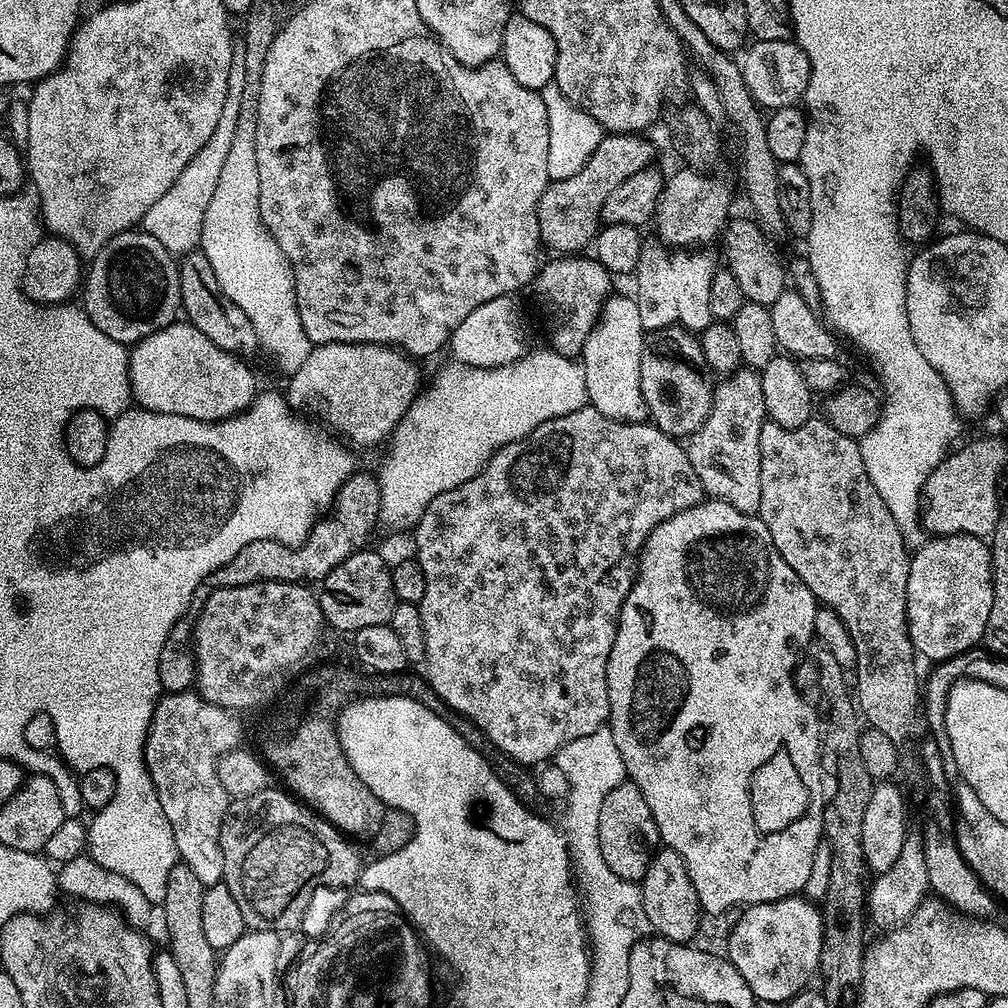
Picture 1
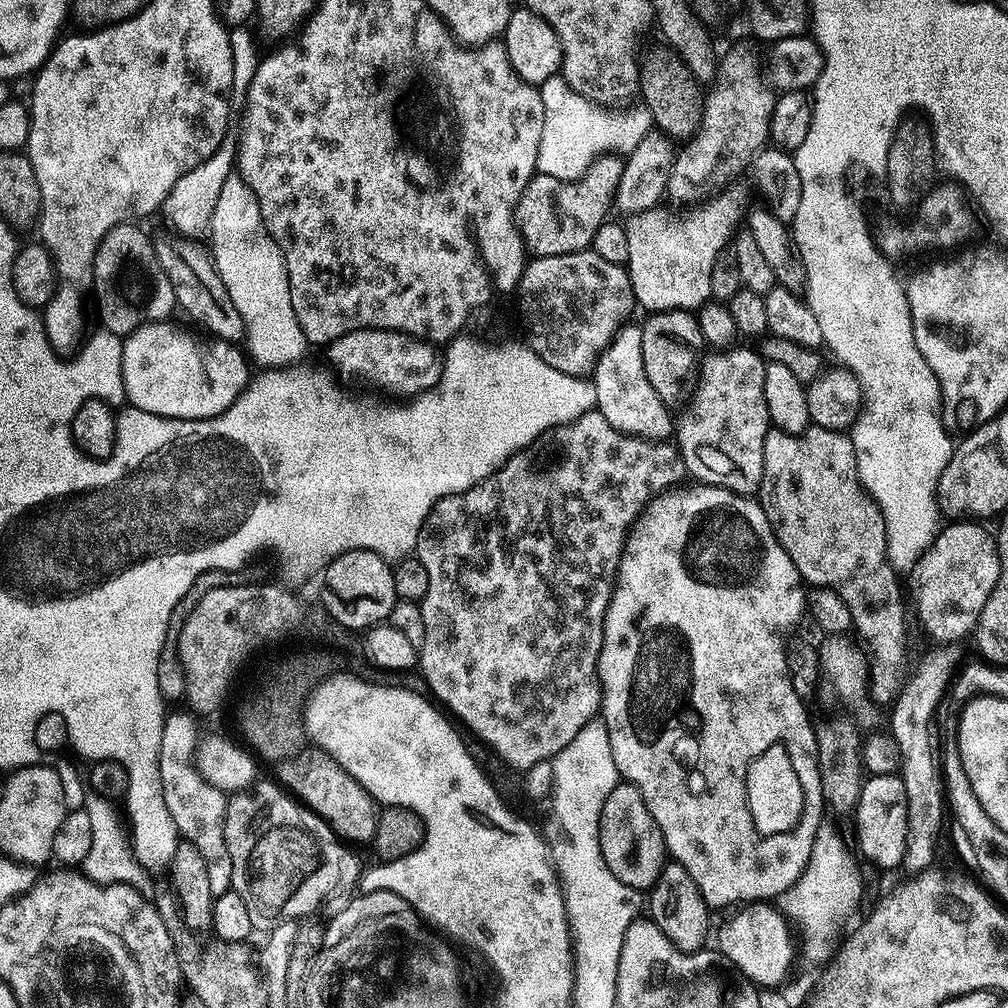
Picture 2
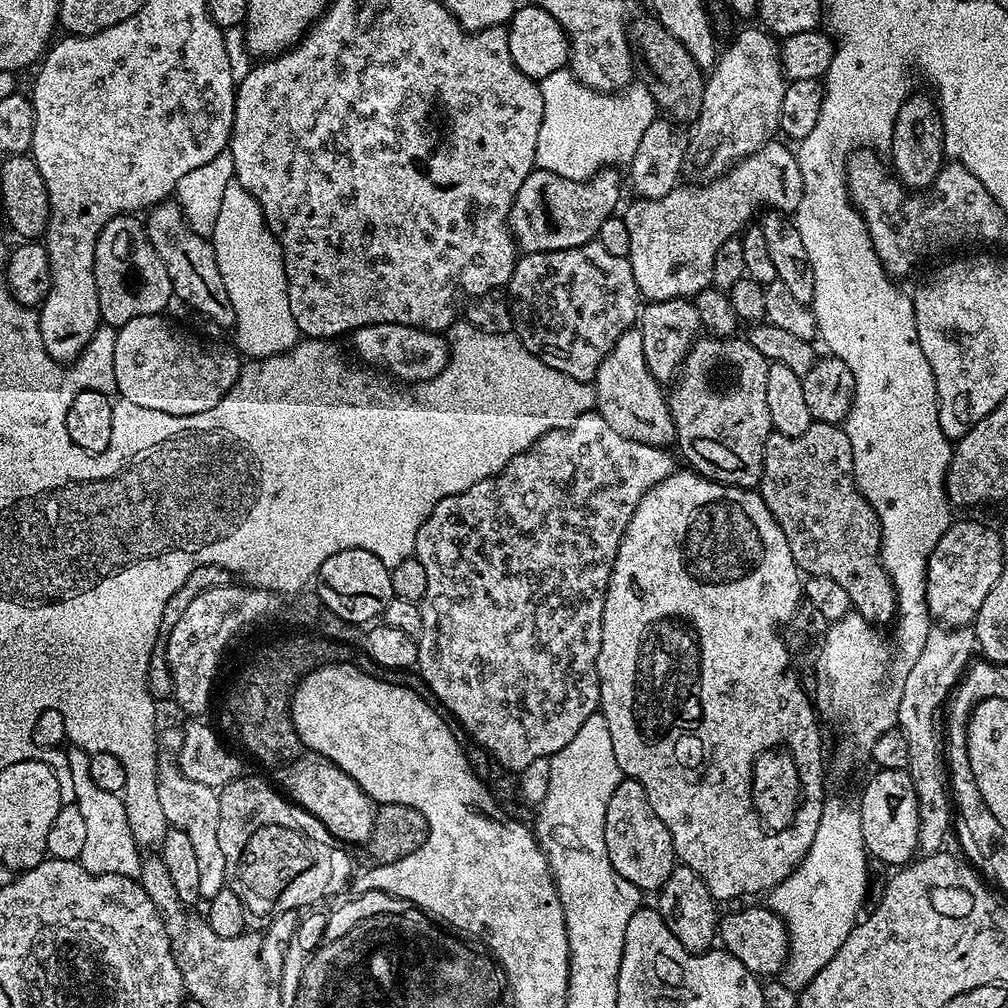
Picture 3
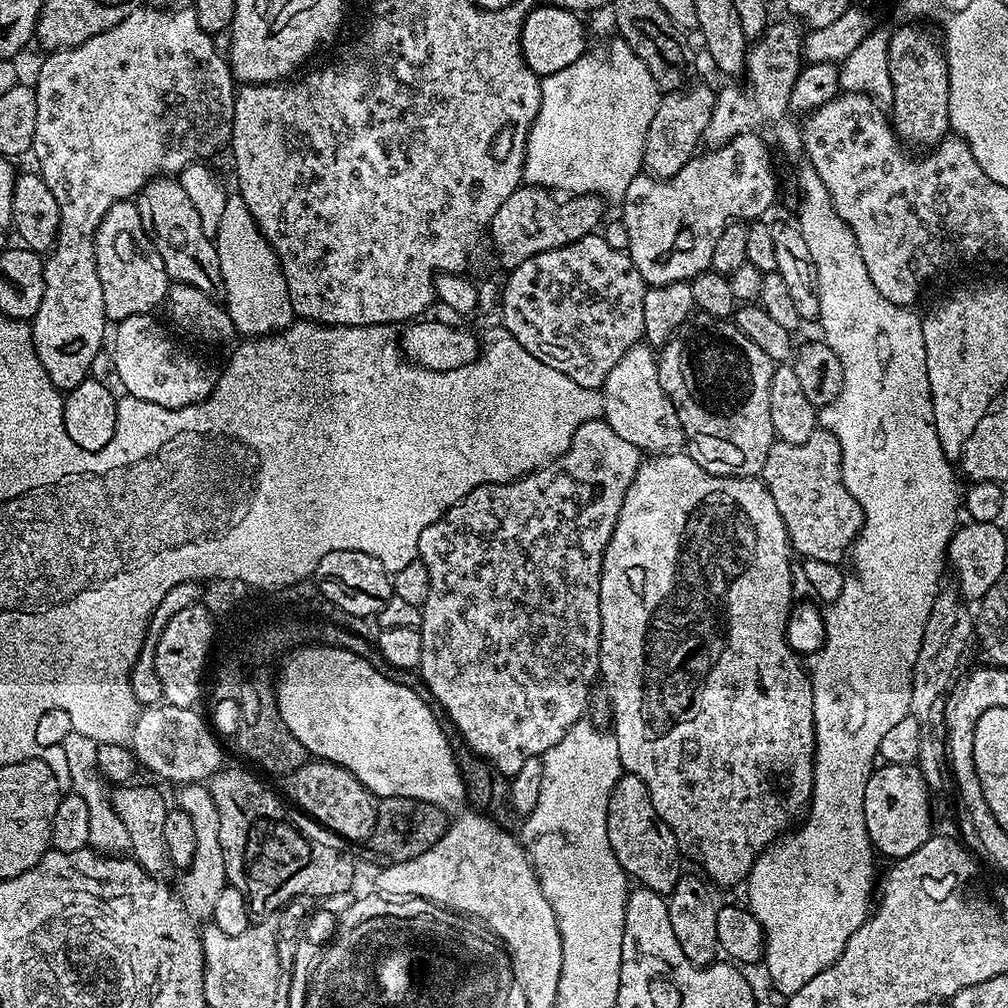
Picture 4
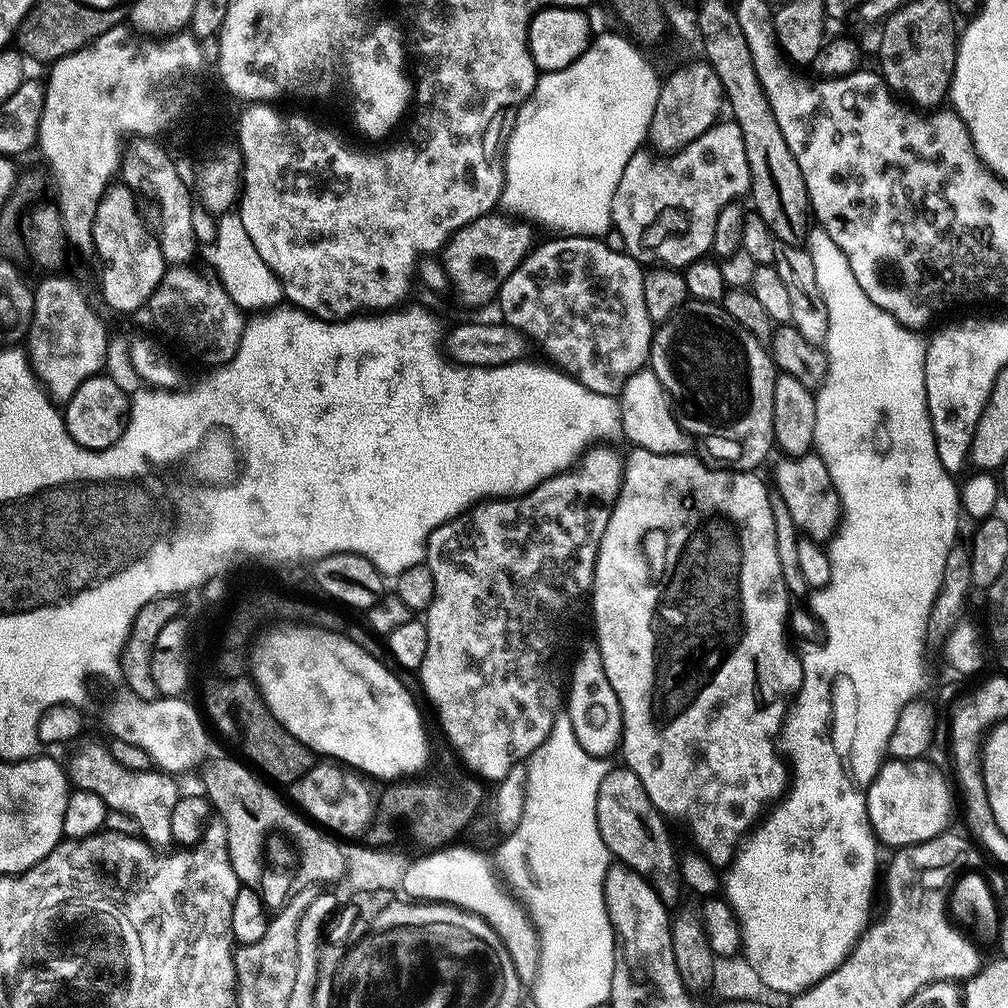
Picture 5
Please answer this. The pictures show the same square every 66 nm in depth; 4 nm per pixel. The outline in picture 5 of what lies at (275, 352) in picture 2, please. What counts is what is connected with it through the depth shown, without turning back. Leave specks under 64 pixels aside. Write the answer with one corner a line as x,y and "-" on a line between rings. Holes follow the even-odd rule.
223,213
217,220
219,222
216,237
212,240
212,264
216,267
215,275
218,277
218,283
245,313
260,314
277,307
282,300
280,279
262,260
262,254
258,254
254,242
250,242
250,236
242,225
239,213

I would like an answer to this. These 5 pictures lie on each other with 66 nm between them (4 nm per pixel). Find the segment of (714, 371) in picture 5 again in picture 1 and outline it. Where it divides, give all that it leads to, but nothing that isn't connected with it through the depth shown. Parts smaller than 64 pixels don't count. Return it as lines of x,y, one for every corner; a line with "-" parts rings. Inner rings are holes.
741,366
719,383
715,385
712,409
706,422
702,422
700,429
687,441
688,457
709,497
730,502
734,510
756,514
762,502
758,438
766,422
760,373

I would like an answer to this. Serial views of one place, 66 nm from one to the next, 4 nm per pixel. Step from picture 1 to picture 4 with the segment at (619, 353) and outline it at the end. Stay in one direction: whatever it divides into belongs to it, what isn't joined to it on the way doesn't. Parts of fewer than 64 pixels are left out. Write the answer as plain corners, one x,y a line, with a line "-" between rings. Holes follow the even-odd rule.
647,343
634,345
626,354
622,354
622,362
610,370
602,389
602,416
608,421
610,430
630,442
630,446
638,446
644,454
678,452
686,444
674,402
670,402
666,390
662,390
662,382
656,373
657,359
657,353

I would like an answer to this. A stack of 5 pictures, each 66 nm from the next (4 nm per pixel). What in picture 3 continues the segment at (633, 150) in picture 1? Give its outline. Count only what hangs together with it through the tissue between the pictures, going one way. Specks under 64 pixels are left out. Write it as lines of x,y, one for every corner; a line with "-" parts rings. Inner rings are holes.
609,166
600,169
599,172
594,176
589,176
586,180
571,180
570,178
562,178
558,174
548,172
546,169
537,167
532,173
526,178
526,182
522,182
522,186
518,186
518,194
514,198
512,203
512,209
508,215
508,228
512,231
512,239
516,241
519,251
527,254
529,252
553,252
554,250
570,250
574,246
582,246
583,244
593,243
597,239
599,231
602,227
602,222
606,219
610,219
612,215
617,211
616,203
620,200
620,180
622,184
622,178
616,174
617,169

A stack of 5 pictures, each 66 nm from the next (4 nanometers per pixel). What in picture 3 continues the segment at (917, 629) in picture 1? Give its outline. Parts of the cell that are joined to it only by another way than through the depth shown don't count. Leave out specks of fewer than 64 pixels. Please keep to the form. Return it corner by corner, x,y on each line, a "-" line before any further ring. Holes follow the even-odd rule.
959,520
948,525
928,559
926,602
933,621
953,620
953,625
968,626
975,621
986,594
994,590
1006,562
1006,550
995,527
987,528
976,520

